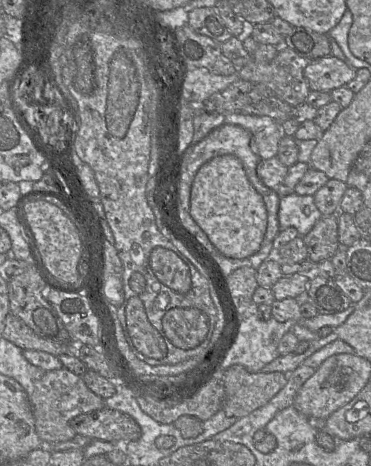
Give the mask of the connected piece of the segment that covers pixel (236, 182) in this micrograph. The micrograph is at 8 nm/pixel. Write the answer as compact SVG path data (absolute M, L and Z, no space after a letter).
M216 156L199 168L191 187L190 214L222 255L244 259L259 251L266 232L267 211L236 156Z

